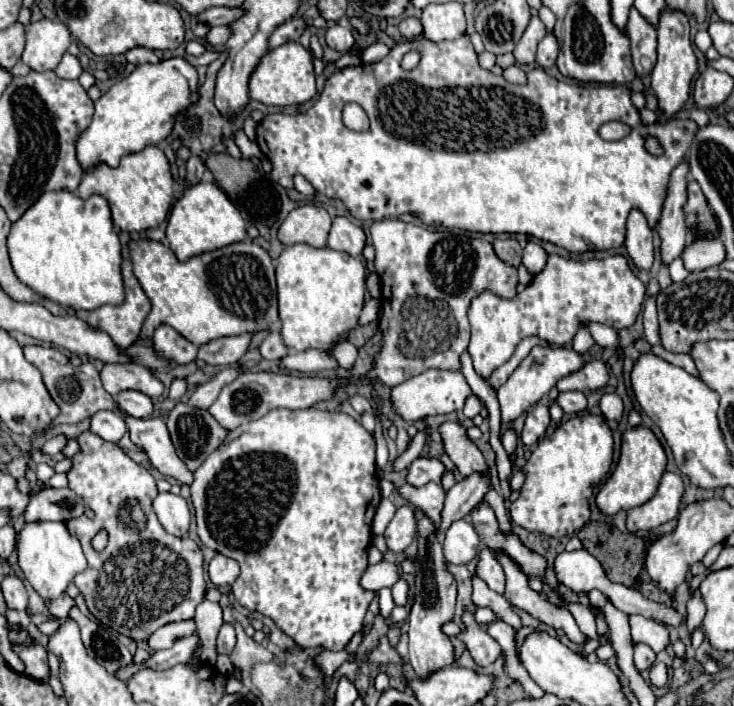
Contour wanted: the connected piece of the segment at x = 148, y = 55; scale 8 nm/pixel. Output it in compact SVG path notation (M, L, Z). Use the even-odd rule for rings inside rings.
M132 48L132 50L128 50L126 52L126 60L130 64L134 64L134 66L140 66L140 64L146 64L146 62L152 62L152 64L160 62L160 58L148 48Z

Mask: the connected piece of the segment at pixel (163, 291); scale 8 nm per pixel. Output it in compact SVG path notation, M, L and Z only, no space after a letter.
M156 240L128 242L134 274L152 302L152 310L142 324L140 338L152 340L160 324L172 326L196 348L210 340L246 332L270 330L278 322L274 264L268 252L252 240L228 244L180 262L174 252Z

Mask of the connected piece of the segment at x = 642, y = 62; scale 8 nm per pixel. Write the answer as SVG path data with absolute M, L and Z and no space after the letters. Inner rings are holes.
M634 6L628 16L626 34L632 42L632 60L636 74L650 74L656 62L656 28Z

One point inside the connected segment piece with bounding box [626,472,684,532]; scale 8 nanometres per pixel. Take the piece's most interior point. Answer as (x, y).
(663, 506)

